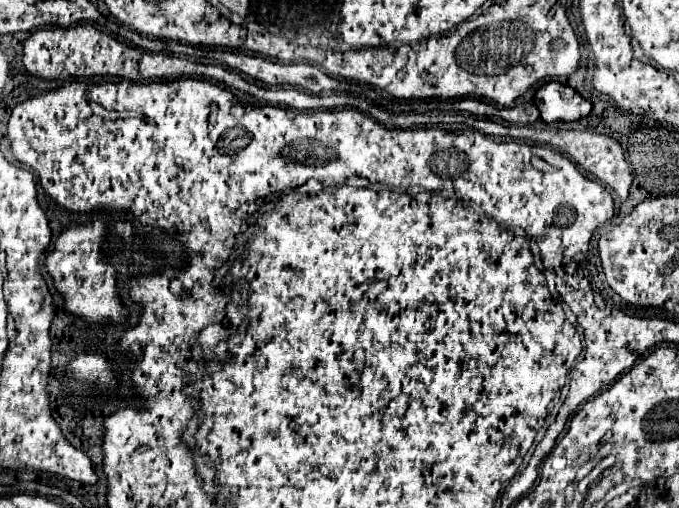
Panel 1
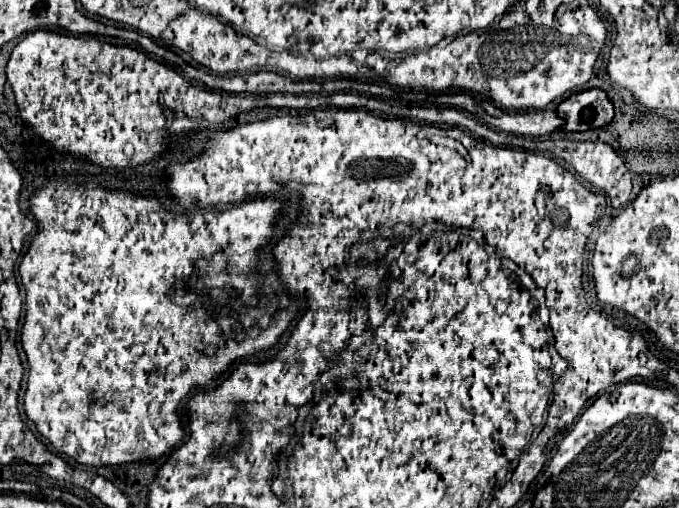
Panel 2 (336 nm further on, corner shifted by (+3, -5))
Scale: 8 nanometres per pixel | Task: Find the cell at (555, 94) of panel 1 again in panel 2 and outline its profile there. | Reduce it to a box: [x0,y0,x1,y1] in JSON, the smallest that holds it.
[556,88,614,132]

